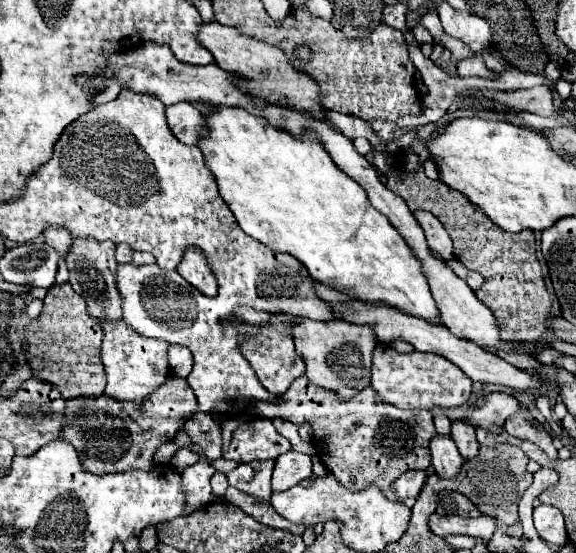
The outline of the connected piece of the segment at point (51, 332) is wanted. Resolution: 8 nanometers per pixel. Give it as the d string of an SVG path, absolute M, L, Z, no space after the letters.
M70 283L52 285L44 297L42 313L26 327L28 365L32 377L60 389L70 387L70 399L76 395L102 395L106 387L106 373L100 361L102 327L88 317L84 299L76 295Z

